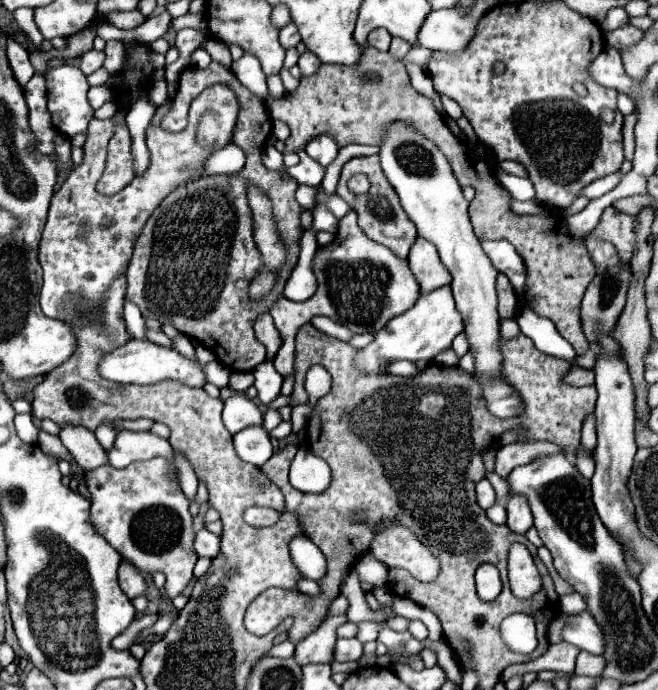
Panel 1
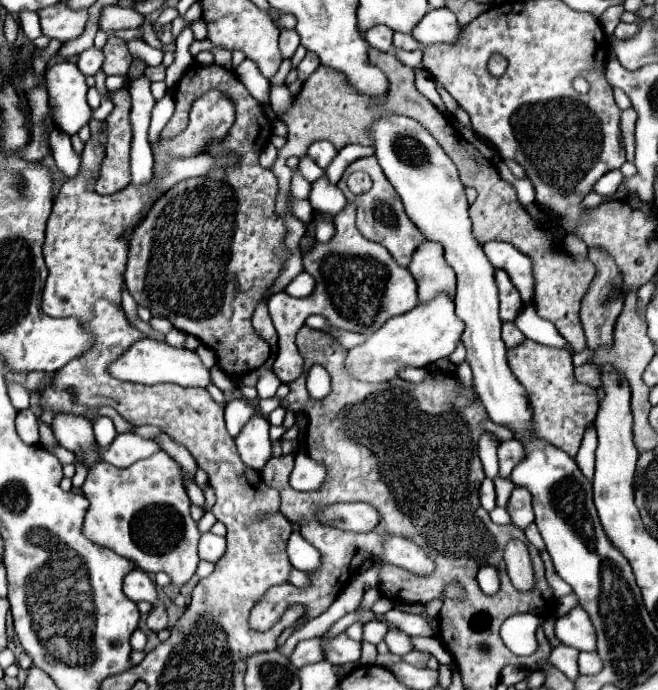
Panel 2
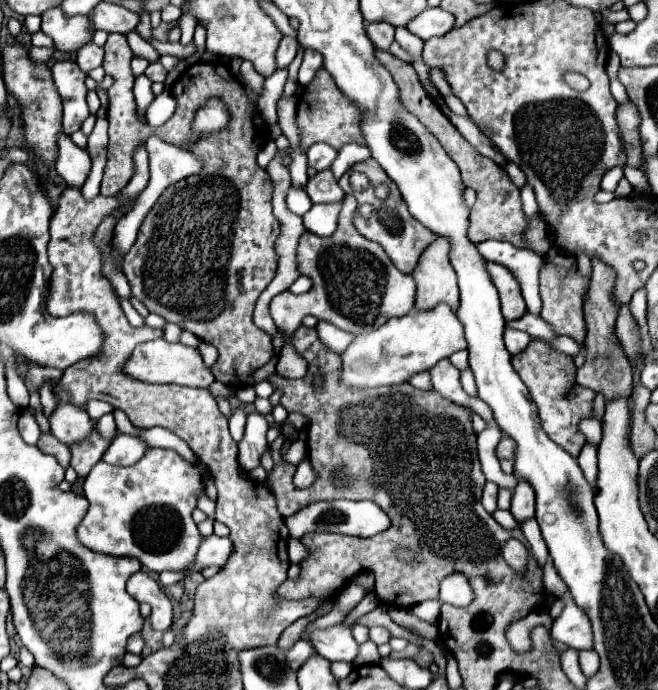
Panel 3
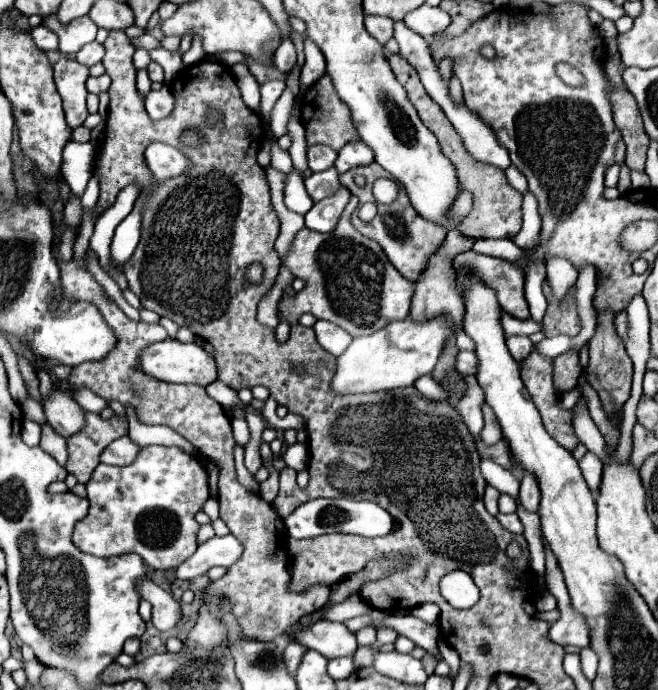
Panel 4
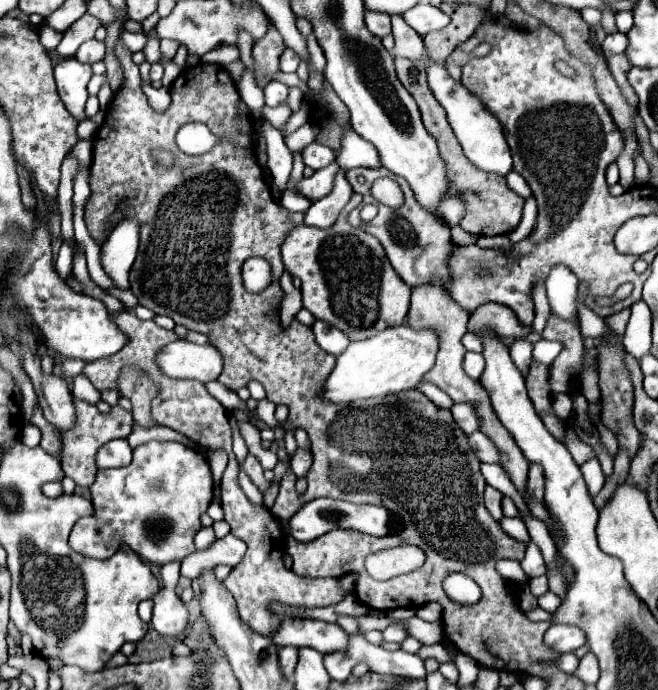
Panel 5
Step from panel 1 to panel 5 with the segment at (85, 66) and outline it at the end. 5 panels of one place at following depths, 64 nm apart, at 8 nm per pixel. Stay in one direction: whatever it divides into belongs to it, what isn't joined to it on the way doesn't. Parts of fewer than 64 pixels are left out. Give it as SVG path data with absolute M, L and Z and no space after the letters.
M88 40L88 42L84 42L84 44L78 48L76 60L84 62L84 64L94 64L94 62L98 62L98 60L104 60L104 54L106 54L104 42Z

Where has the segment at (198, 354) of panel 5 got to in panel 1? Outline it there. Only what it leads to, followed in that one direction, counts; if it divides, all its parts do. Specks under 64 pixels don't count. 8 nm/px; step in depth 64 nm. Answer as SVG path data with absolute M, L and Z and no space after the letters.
M128 340L124 346L114 348L112 352L104 354L98 364L98 374L104 380L112 380L118 384L154 384L154 382L160 382L166 378L180 380L188 386L204 386L206 384L202 370L194 362L190 362L176 350L156 346L148 340Z

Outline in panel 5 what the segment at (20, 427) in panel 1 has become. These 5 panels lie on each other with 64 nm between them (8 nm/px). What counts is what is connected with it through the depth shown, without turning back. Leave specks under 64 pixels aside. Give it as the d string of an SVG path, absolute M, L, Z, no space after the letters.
M26 424L24 426L24 432L22 432L22 442L30 448L38 446L40 444L40 430L34 426L34 424Z

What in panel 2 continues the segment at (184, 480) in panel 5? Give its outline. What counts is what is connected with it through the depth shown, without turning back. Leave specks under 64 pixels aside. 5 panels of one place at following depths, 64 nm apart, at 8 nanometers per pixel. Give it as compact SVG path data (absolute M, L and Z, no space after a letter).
M156 452L124 470L100 462L90 468L82 492L90 500L84 534L92 542L128 560L130 554L136 554L136 568L162 570L176 588L182 588L194 576L200 560L196 550L200 530L190 516L190 498L182 484L182 472L166 452Z

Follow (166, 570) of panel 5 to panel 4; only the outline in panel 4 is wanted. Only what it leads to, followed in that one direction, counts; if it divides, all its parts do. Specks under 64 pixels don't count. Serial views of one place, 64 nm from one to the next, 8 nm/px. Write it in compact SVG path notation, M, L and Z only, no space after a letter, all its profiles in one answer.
M148 578L140 580L140 584L136 586L138 594L142 600L152 604L152 624L160 630L172 630L176 626L176 622L180 620L182 612L180 612L180 604L172 598L170 592L162 590L160 586L156 586L154 582L150 582Z

